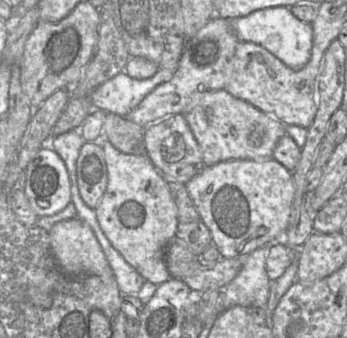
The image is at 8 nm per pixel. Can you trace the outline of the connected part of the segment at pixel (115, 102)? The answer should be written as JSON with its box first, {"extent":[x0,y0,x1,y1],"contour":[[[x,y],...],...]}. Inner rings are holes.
{"extent":[90,69,175,117],"contour":[[[159,69],[148,79],[134,79],[121,72],[90,94],[91,104],[106,112],[126,117],[158,85],[168,82],[175,70]]]}

